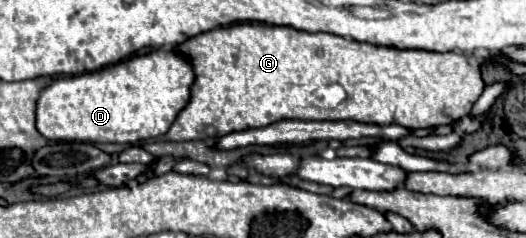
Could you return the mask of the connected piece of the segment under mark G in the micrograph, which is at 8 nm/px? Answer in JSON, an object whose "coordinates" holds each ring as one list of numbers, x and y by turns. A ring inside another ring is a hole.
{"coordinates":[[236,23,200,33,178,49,192,59,196,83,190,103,164,135,170,141,216,139,282,119,350,119,426,129,464,117,484,91,480,67,462,53,382,47,330,33,306,33,294,27],[332,83,346,87,346,99,328,109,320,103,320,89]]}

